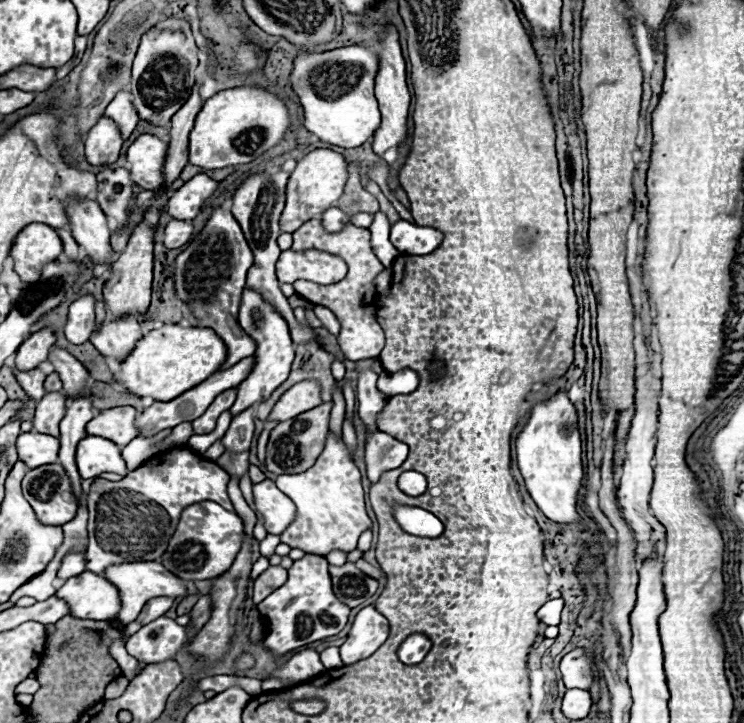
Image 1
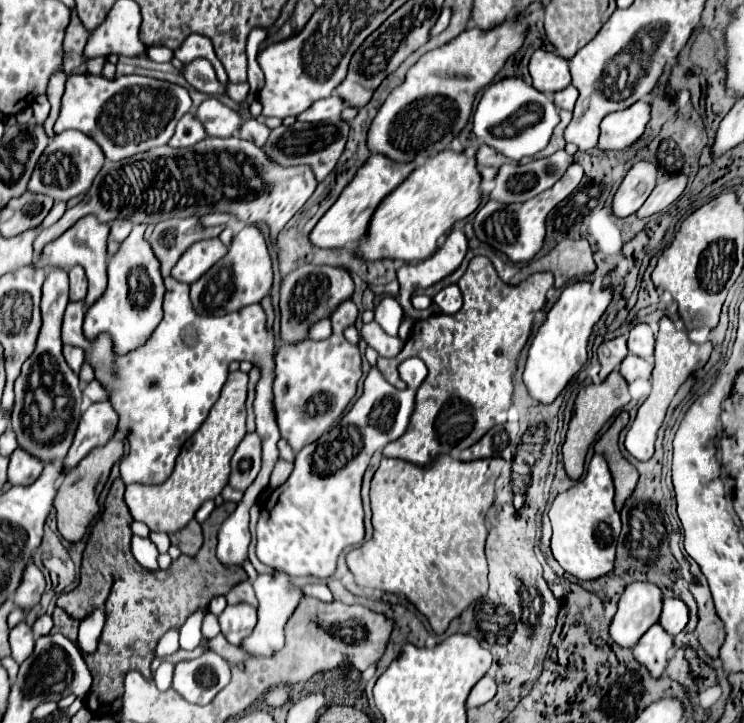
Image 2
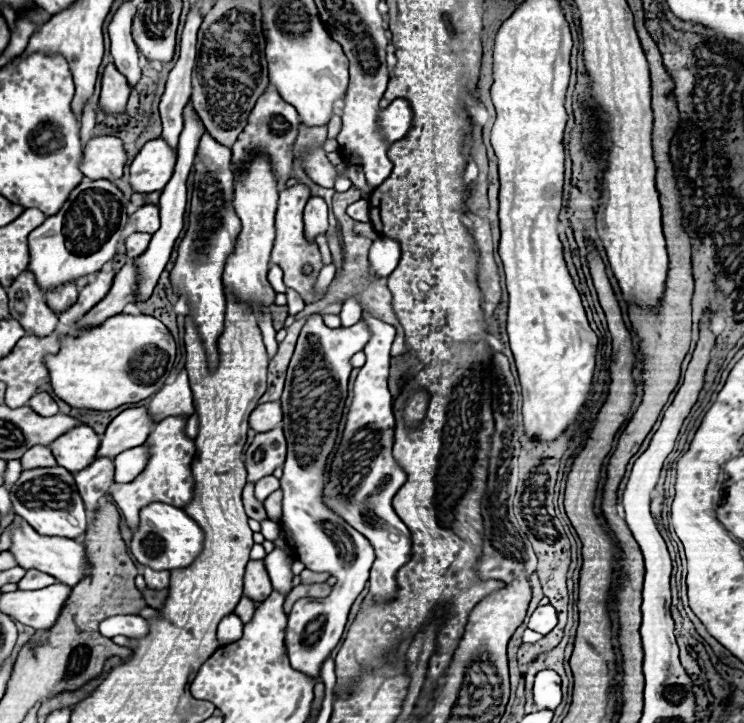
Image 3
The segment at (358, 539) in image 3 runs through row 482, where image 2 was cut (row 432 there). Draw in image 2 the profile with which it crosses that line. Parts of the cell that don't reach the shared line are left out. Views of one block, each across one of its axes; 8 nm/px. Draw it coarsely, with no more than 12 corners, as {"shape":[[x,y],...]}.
{"shape":[[346,300],[328,340],[278,348],[282,438],[296,452],[328,432],[356,394],[356,322]]}

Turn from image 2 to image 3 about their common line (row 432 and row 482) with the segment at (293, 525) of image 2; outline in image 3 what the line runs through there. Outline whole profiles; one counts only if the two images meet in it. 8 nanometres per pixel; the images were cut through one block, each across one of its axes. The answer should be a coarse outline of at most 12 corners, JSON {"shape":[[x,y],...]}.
{"shape":[[362,312],[366,364],[330,462],[324,504],[372,544],[370,594],[386,602],[410,560],[392,510],[390,346]]}

